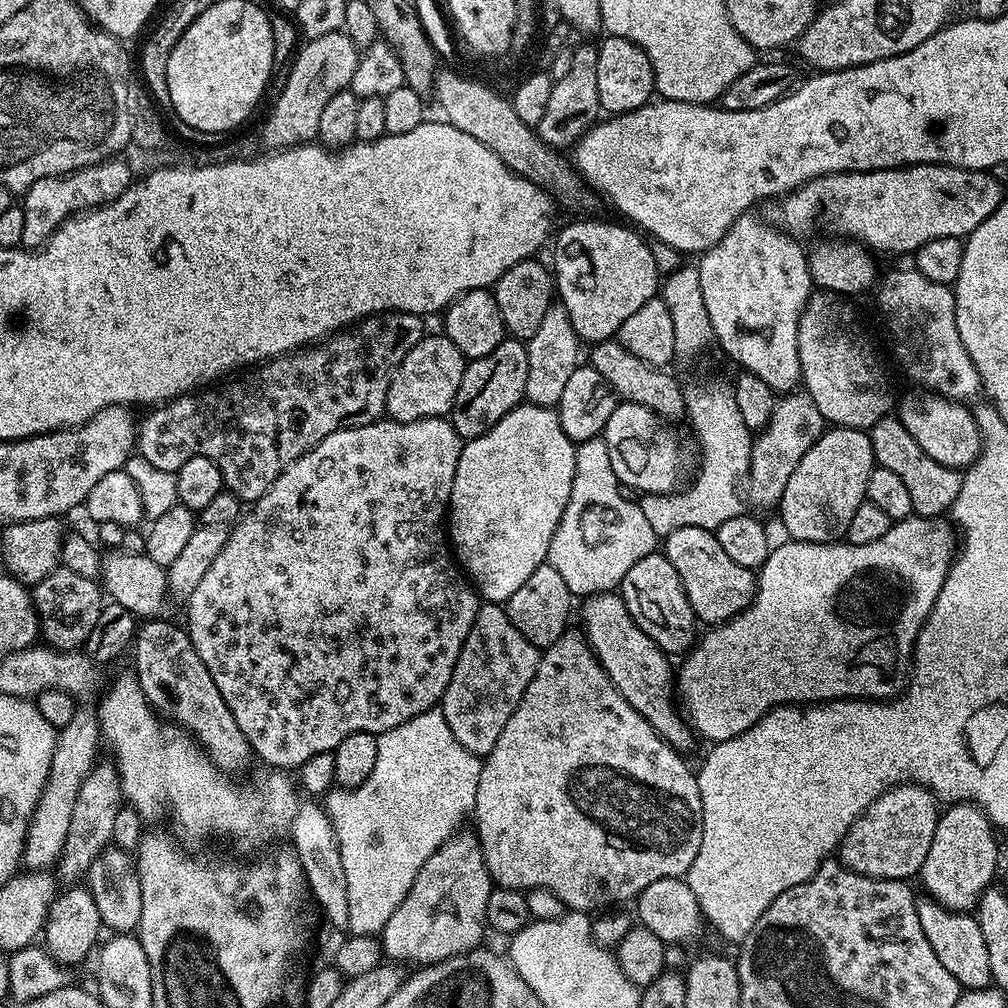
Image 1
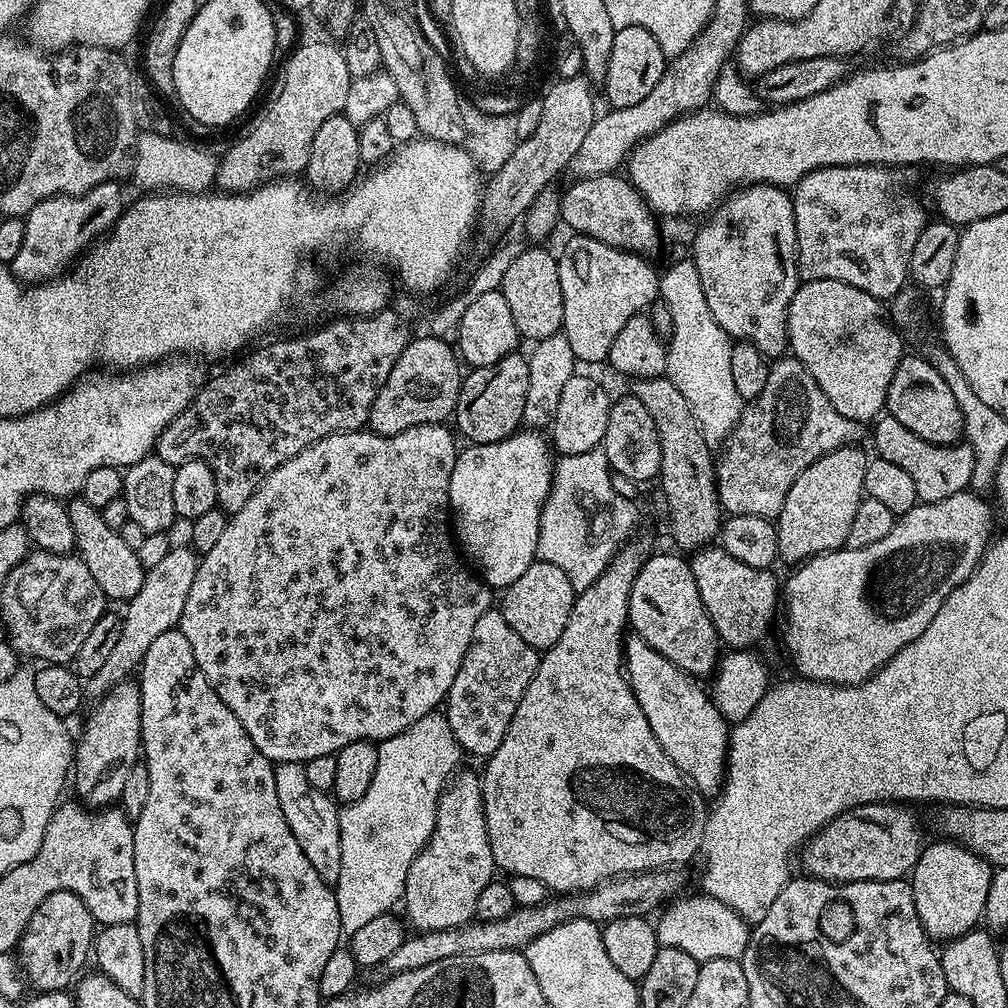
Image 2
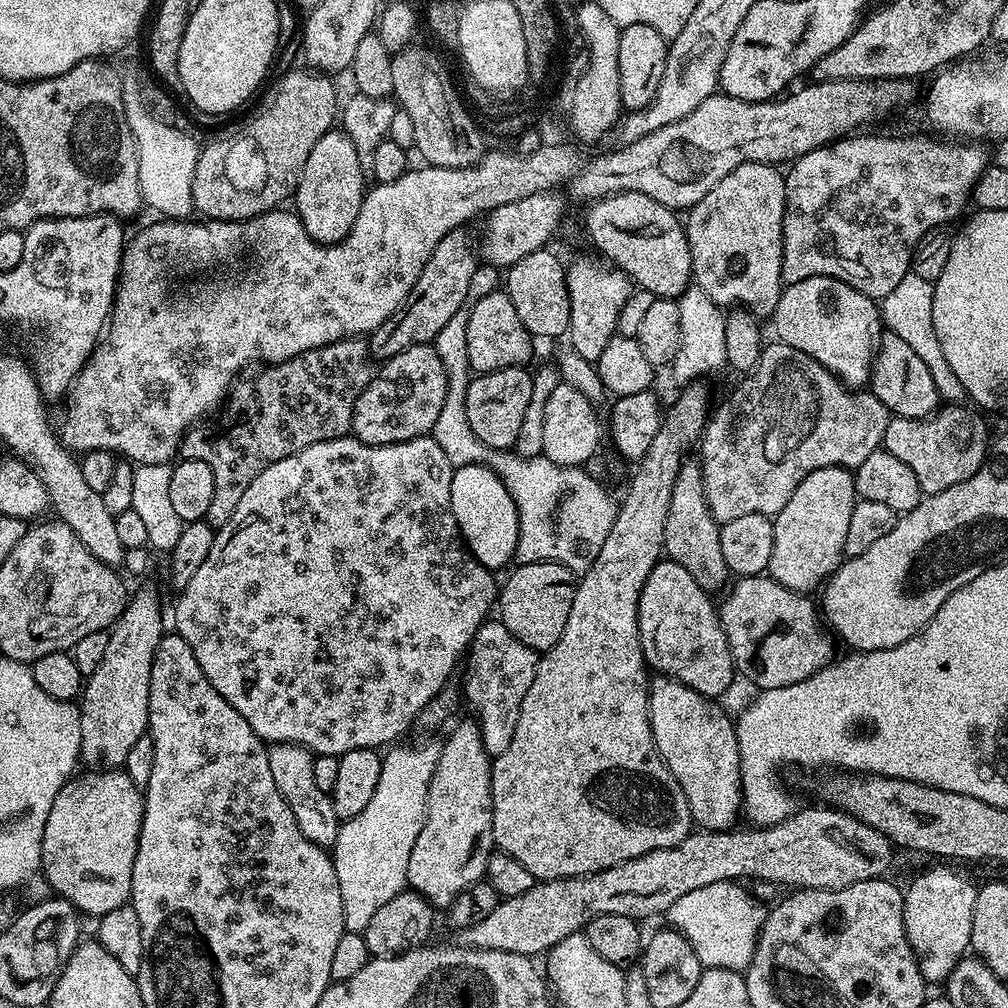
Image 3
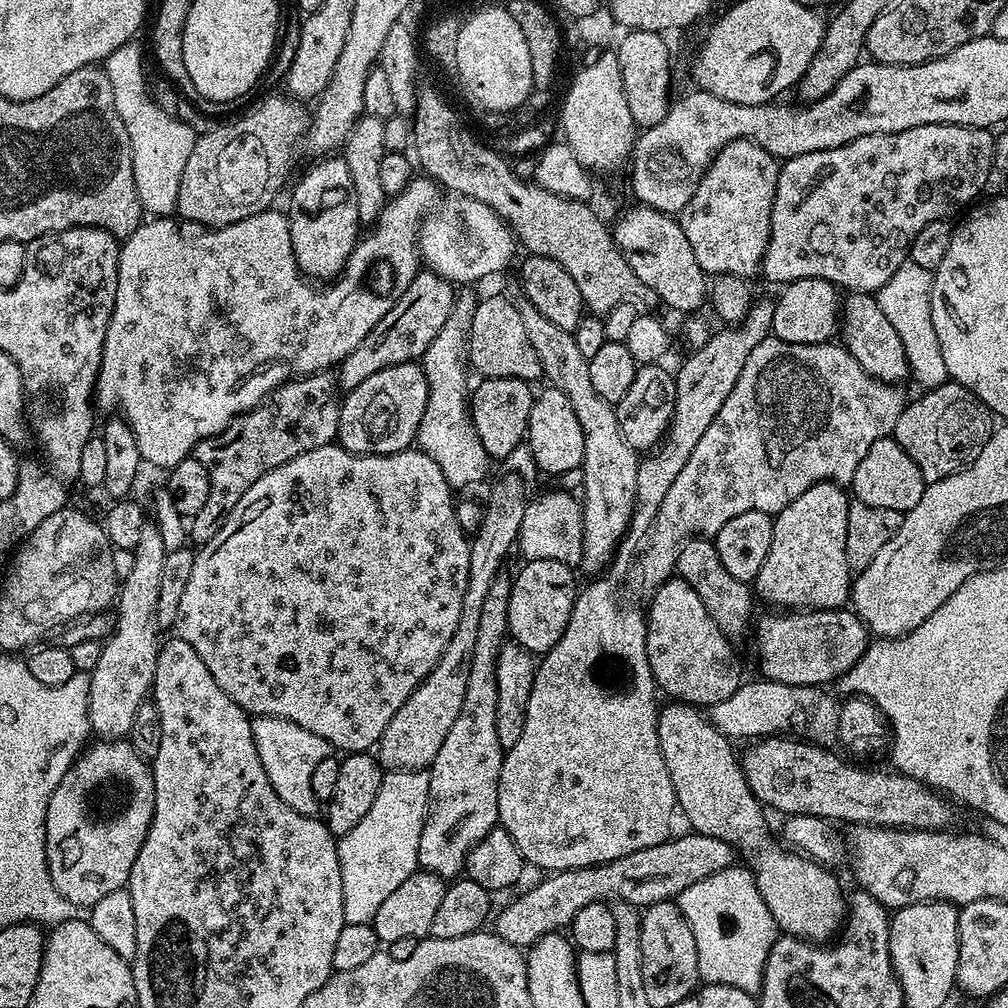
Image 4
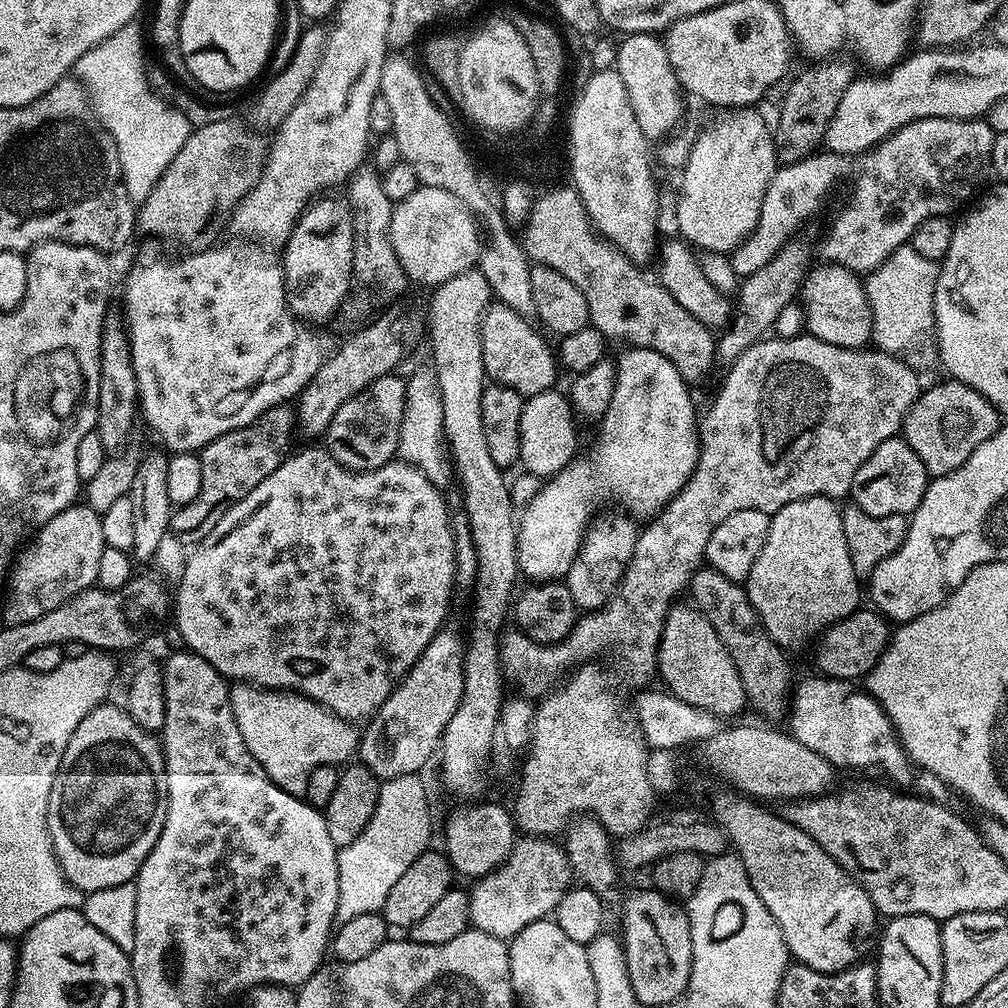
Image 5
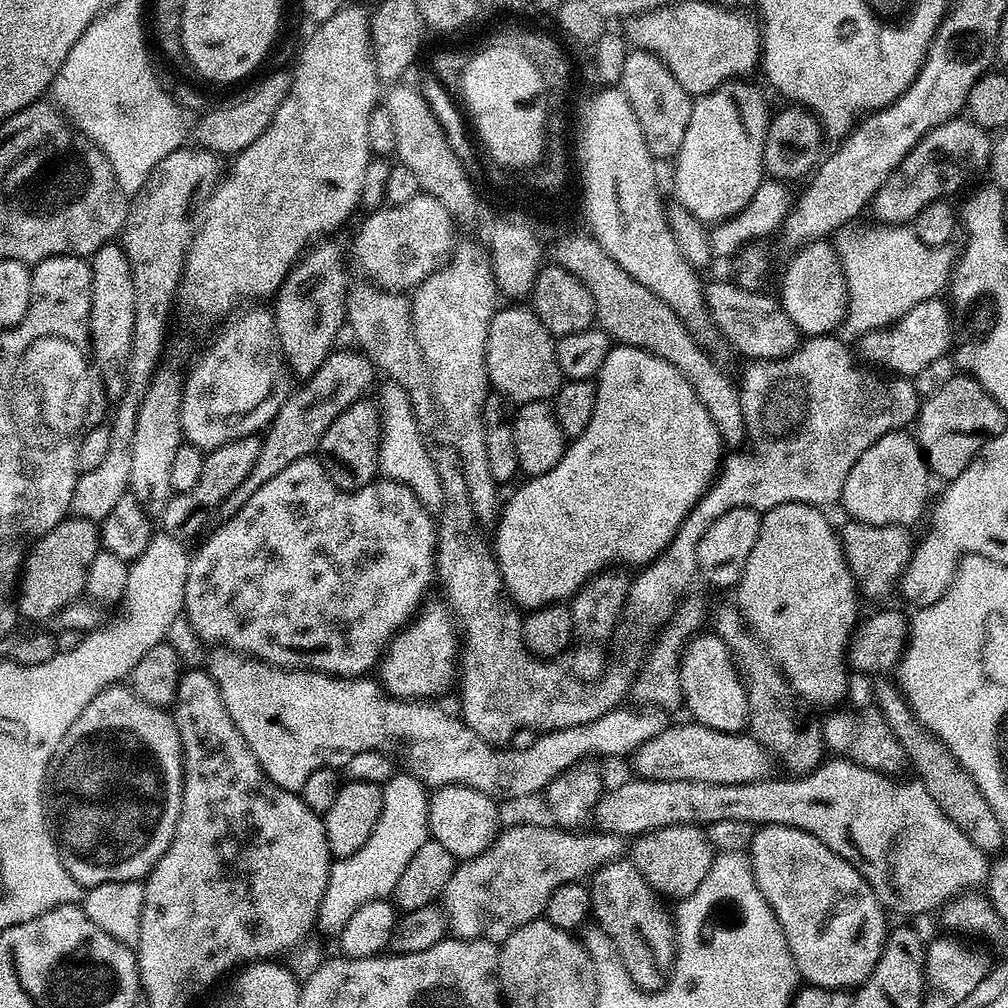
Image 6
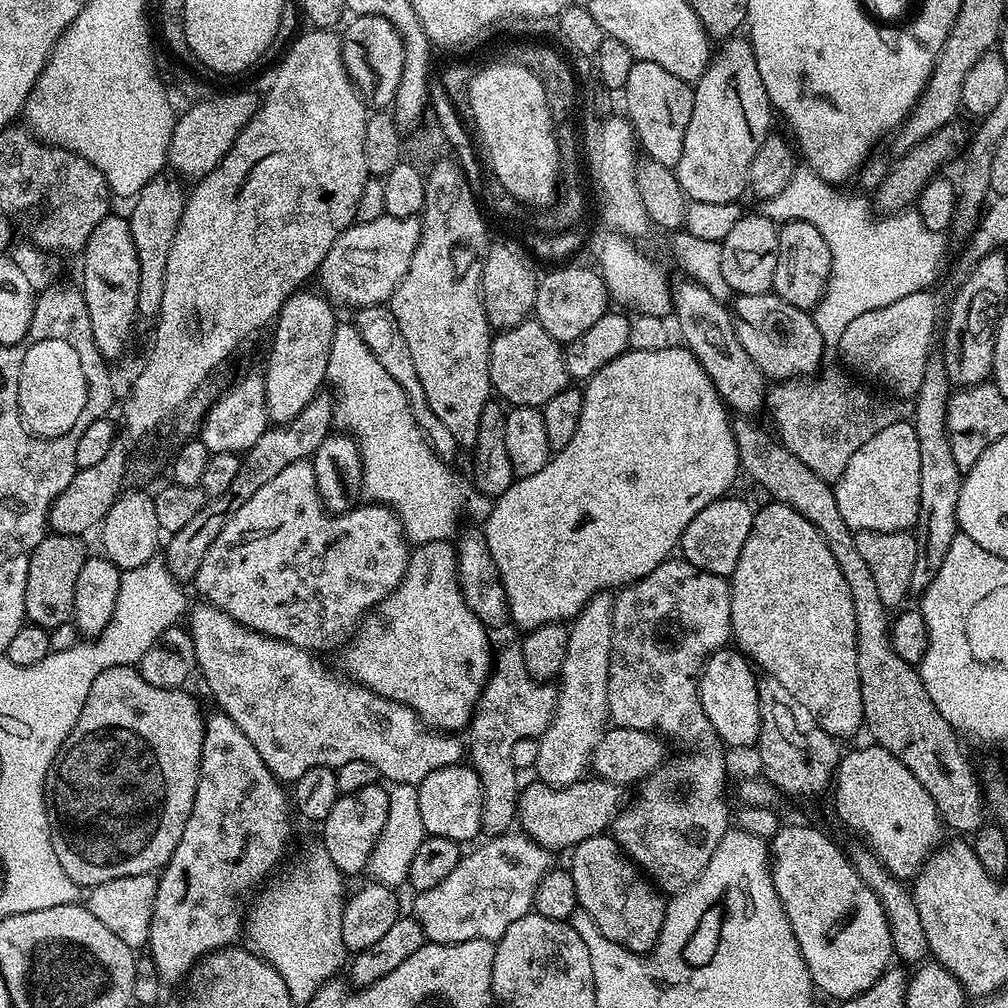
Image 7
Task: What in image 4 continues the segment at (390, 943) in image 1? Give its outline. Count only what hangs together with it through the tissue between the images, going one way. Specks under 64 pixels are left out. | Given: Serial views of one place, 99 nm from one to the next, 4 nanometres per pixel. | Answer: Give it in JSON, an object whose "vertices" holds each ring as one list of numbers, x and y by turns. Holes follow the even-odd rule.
{"vertices":[[500,574,490,586,482,605,482,615,478,617,478,638,474,642,474,662,470,662,470,678,466,682,466,698,462,698,462,710,450,726,450,734,442,742,434,762,427,769,430,778,428,791,428,809,424,815,422,838,418,838,418,865,423,871,433,872,445,878,456,878,465,871,468,851,492,828,497,827,498,814,498,778,502,774,504,749,498,742,496,714,498,704,498,686,496,682,496,659,508,636,508,595,512,589,511,579]]}

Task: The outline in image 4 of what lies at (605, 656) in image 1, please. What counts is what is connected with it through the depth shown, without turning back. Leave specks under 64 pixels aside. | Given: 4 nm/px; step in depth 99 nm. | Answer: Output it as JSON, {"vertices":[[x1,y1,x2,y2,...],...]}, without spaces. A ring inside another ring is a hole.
{"vertices":[[668,702,665,708,663,705,659,709,658,738,662,746,662,758,666,762,666,774,670,774,670,782,674,782,676,803,682,816,684,812,685,818,692,823,691,831,701,832,710,838,722,838,743,859,744,856,748,859,747,867,781,933,797,936,799,940,831,941,841,931,846,916,846,896,840,893,840,884,832,873,835,871,815,860,809,860,807,856,785,846,777,837,776,841,768,833,765,809,746,782,738,752,732,749,735,748,733,741,723,736,699,707,683,702]]}

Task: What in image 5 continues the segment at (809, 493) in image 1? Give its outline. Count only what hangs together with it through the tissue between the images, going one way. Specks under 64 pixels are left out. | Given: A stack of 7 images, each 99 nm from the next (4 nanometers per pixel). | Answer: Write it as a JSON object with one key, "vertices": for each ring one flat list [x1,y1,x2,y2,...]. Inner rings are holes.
{"vertices":[[811,496,810,498,802,498,798,502,790,502,786,506,782,506,782,510,771,513,770,530,766,534,766,542,762,546,762,551,758,553,758,558,754,558,754,566,750,566,746,587,750,602,762,622,762,626,766,626,772,641,779,648,785,650,800,648,807,640,809,642,815,641,820,633,825,632,831,624,837,624,842,618,850,615,851,612,857,611,861,607,860,592,862,596,862,580,861,577,854,574,854,566,850,566,850,550,846,546,846,533,842,531,841,505,837,501,830,499,829,496]]}

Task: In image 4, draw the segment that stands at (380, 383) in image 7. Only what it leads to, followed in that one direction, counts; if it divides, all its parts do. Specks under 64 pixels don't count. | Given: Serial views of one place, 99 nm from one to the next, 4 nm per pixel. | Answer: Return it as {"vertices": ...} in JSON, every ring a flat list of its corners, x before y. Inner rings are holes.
{"vertices":[[464,286,457,291,450,318,446,318,446,326,442,326,438,338,434,338,430,346,426,346,422,357,422,367,428,383,428,401,415,443,419,451,438,462,442,478,446,478,446,482,454,490,460,490,467,484,476,484,490,472,490,457,482,442,478,442,478,434,470,419,470,372,466,367,466,334,472,325,478,303,476,290,475,287]]}

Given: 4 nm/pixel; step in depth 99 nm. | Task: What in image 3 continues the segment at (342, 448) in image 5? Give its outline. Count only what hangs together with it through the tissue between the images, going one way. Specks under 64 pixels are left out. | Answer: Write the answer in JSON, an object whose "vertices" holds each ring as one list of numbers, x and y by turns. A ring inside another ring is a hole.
{"vertices":[[415,344,383,361,372,381,360,392,352,415,351,435,363,444,386,446,427,436,442,414,448,379,432,344]]}

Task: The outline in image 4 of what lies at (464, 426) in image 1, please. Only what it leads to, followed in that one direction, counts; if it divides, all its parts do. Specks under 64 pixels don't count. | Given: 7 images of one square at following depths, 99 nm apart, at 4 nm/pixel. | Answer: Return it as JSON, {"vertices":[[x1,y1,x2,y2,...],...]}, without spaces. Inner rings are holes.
{"vertices":[[484,378,479,383,470,392,470,419,488,457,499,462,514,446,525,443,534,399,533,385,518,378]]}

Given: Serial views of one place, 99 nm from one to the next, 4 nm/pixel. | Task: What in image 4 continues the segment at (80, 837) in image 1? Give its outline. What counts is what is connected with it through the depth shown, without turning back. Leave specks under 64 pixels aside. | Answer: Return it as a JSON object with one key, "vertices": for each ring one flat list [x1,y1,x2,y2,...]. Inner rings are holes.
{"vertices":[[145,522,138,534,138,546,132,549,132,553,134,567,122,578,114,627,103,641,98,666,94,666,88,678,88,726,104,740,118,740,131,733,134,714,138,714,138,706,142,706,151,693,154,666,160,653,160,644,156,640,156,607,158,586,162,586,162,566,166,566,169,550,155,523]]}

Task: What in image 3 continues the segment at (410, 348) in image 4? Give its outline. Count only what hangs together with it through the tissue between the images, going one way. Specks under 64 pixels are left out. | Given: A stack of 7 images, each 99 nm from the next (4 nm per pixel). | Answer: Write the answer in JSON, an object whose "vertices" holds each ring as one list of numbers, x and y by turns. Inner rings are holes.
{"vertices":[[464,226,454,228,436,243,426,266,422,266,418,282,414,282,402,306,371,333,367,341,368,351,377,361,389,360,394,354,405,352,415,344,432,344,438,330,442,330,442,326,446,326,446,322,450,322,450,318,465,307,469,301,470,278,474,278,474,270,478,266,478,248,472,245,468,230]]}

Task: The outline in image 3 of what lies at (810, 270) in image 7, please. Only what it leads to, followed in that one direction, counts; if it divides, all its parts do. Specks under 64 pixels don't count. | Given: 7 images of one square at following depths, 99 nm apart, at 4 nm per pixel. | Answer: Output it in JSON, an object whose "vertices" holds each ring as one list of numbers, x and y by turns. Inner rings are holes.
{"vertices":[[885,331,880,339,876,356,872,362,872,373,870,390,886,406,892,416,902,418,926,418,932,415,937,408,941,407,942,401,938,394,938,386,934,386,934,378,930,375,930,370,920,359,918,354,914,354,913,348,898,334]]}

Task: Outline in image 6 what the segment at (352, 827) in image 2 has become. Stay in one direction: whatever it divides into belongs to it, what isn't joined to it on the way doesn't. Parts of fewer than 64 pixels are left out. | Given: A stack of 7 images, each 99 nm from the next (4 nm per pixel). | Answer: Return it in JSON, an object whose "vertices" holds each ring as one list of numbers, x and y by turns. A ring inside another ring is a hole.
{"vertices":[[397,771,382,786,382,818,374,826,374,834,366,838,366,846,349,856,333,859,332,869,326,882,326,894,316,915,315,931,324,936,339,937,342,926,350,922,350,914,371,900,391,897,394,886,414,858,418,846,430,839,428,830,429,789,419,778,407,771]]}

